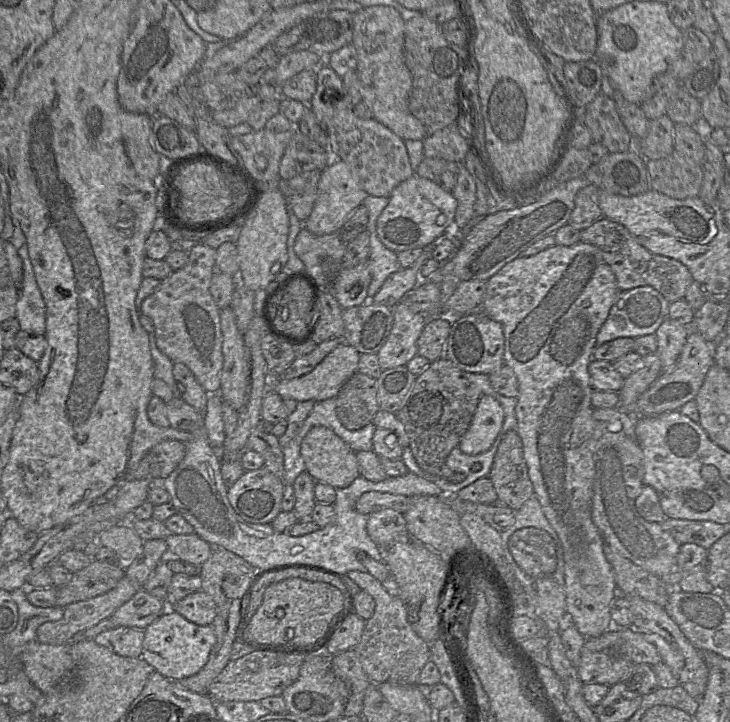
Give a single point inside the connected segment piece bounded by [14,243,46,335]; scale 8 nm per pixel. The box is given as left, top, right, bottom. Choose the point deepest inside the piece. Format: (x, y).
(30, 308)

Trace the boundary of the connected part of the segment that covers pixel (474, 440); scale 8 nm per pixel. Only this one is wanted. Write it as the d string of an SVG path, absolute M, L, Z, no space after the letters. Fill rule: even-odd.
M483 394L471 423L457 447L468 455L487 451L497 438L504 422L504 410L492 396Z

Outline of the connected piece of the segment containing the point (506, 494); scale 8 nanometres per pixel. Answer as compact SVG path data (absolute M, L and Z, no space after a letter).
M516 430L502 438L489 473L497 498L510 509L517 511L534 496L523 453L523 443Z

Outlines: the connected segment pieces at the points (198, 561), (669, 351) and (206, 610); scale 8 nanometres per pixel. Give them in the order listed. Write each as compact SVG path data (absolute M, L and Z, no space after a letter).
M168 533L165 542L168 557L179 558L195 566L202 566L213 552L213 547L196 533L188 535Z
M668 317L658 327L655 332L657 339L655 353L661 361L662 371L674 365L689 333L688 326Z
M202 590L187 595L173 605L173 610L196 625L212 625L216 617L216 605L211 596Z

